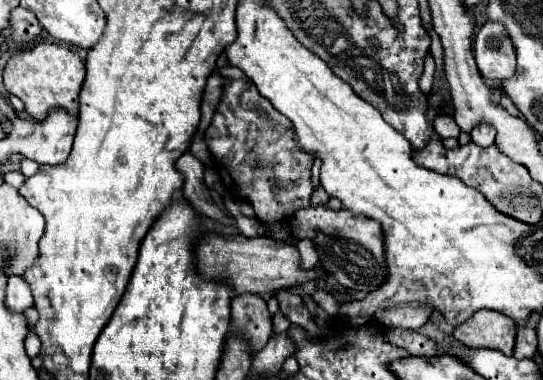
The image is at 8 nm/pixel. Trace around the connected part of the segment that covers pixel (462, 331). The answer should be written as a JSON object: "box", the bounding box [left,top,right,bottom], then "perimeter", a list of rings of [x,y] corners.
{"box":[454,311,516,355],"perimeter":[[[476,311],[466,323],[454,329],[454,337],[468,347],[486,347],[512,355],[516,339],[516,323],[496,311]]]}

